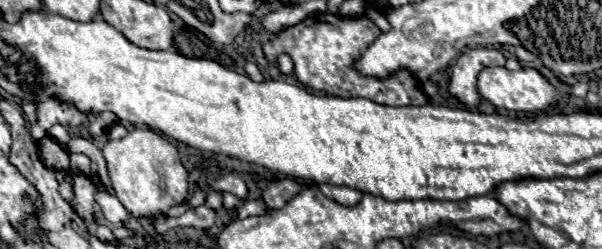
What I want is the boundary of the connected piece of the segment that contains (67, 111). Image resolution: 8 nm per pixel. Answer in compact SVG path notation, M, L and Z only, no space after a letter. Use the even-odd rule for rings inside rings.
M40 103L38 111L38 123L32 125L28 131L32 139L42 139L46 135L46 129L62 123L62 125L80 125L88 119L88 115L80 115L80 111L72 111L72 107L64 107L64 103Z

